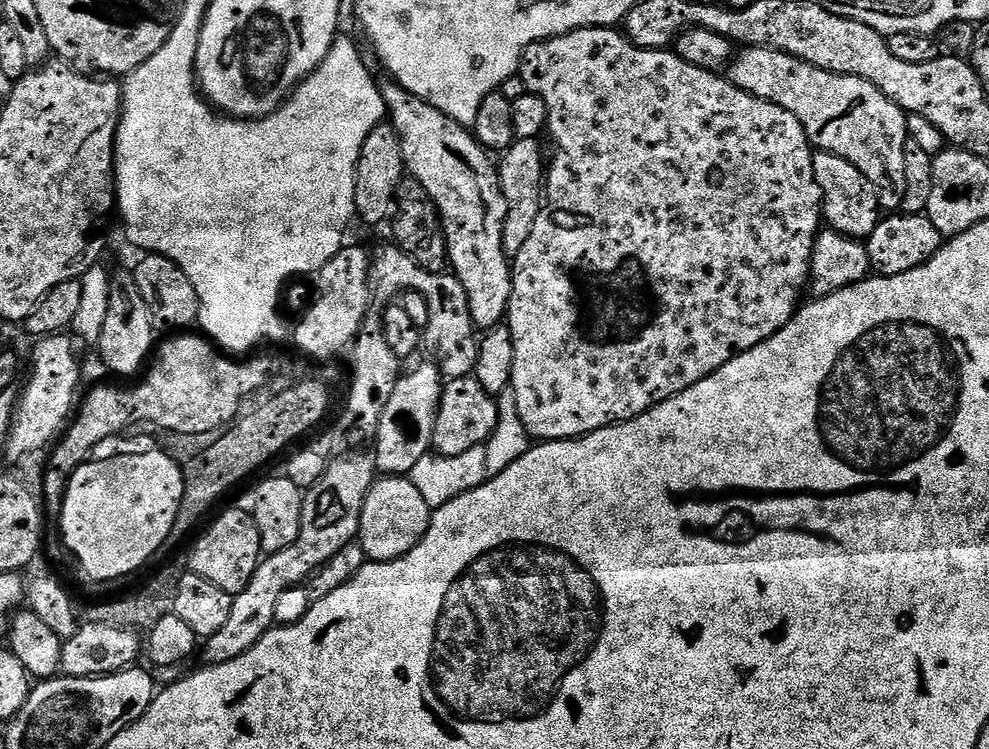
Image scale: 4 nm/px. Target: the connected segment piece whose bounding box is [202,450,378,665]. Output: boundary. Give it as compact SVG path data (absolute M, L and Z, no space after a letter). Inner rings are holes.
M356 450L351 454L344 454L341 460L332 460L327 465L325 473L322 474L318 482L304 492L302 530L298 534L298 542L294 542L294 546L286 546L286 550L278 550L265 555L254 570L250 582L246 582L246 586L241 592L233 595L230 618L226 621L226 626L222 626L222 630L218 630L218 634L207 637L205 644L208 645L205 648L203 645L202 656L204 652L203 663L205 665L234 662L234 658L246 654L246 650L255 646L276 624L274 606L278 603L278 594L282 594L282 590L303 585L317 568L330 562L330 558L334 558L334 554L338 554L338 550L342 550L342 546L353 543L359 537L364 503L368 497L368 491L376 481L377 474L376 460L373 453L368 450Z

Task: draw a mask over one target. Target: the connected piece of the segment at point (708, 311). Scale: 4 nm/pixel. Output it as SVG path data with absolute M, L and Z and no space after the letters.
M615 27L610 28L579 28L573 32L567 32L561 36L555 36L549 40L539 40L536 44L531 44L524 52L524 57L520 59L519 75L522 78L525 89L531 95L542 98L546 102L548 111L548 123L546 125L546 136L552 139L552 144L556 149L550 152L550 159L546 164L546 203L541 207L538 214L538 222L534 222L534 230L530 238L526 238L526 246L518 250L512 264L512 297L508 303L508 315L506 323L510 334L514 338L514 370L512 371L511 387L516 395L516 405L518 406L518 418L526 426L529 437L536 442L547 442L550 440L574 440L578 436L588 436L591 432L597 432L600 428L607 428L608 425L625 420L633 420L649 412L656 404L663 400L669 400L674 394L694 386L694 382L702 382L714 370L726 366L726 362L733 360L738 354L758 346L763 340L769 340L778 330L782 330L789 324L792 317L796 315L801 307L800 291L805 291L810 280L812 271L812 251L816 245L816 236L822 231L822 213L824 211L824 195L814 178L814 166L812 157L814 149L808 143L808 136L804 128L782 106L766 102L738 86L734 86L731 80L715 72L707 72L698 66L690 66L681 58L675 50L665 50L662 48L639 48L634 46L634 42L628 39L623 31Z

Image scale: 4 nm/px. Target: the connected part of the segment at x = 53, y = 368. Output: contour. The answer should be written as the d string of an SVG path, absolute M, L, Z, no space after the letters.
M68 334L46 336L35 341L28 389L19 397L16 414L12 417L12 429L8 432L6 455L10 459L20 460L31 452L47 449L69 423L78 404L76 391L80 388L80 356L76 353L75 343L77 341Z

